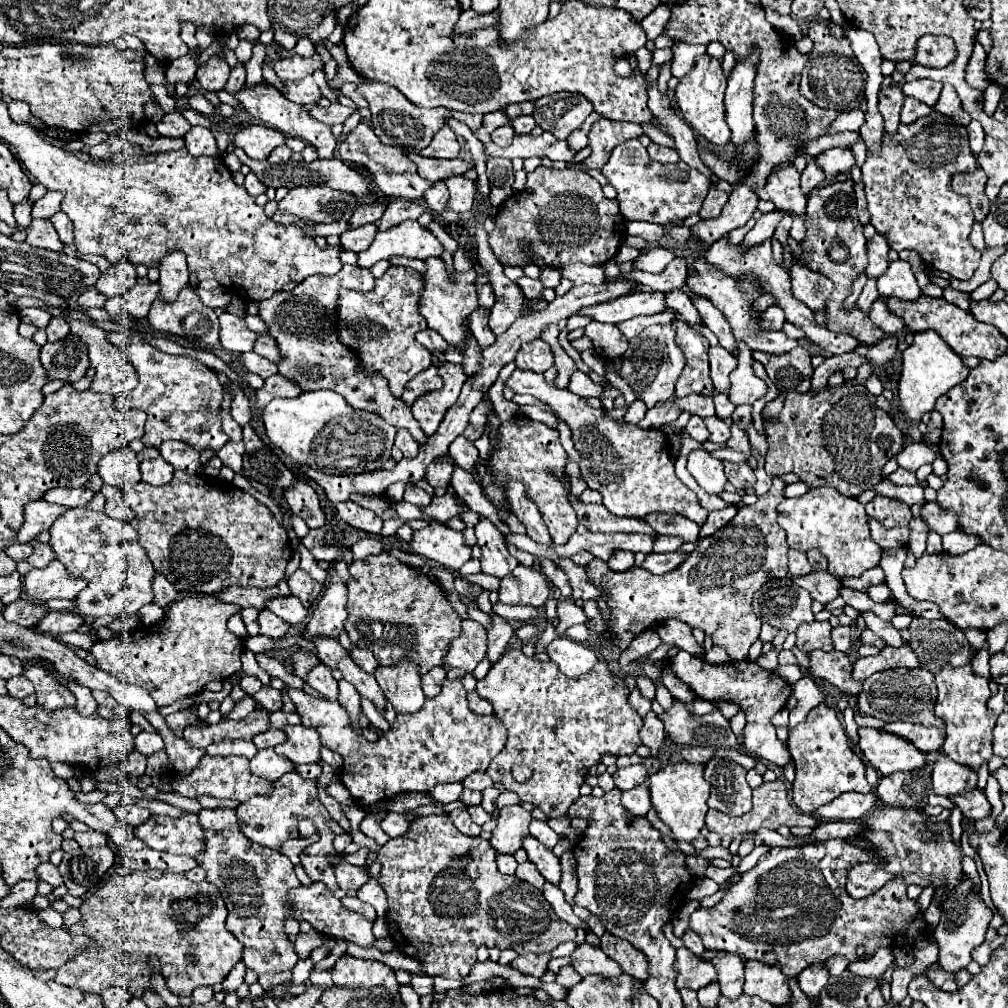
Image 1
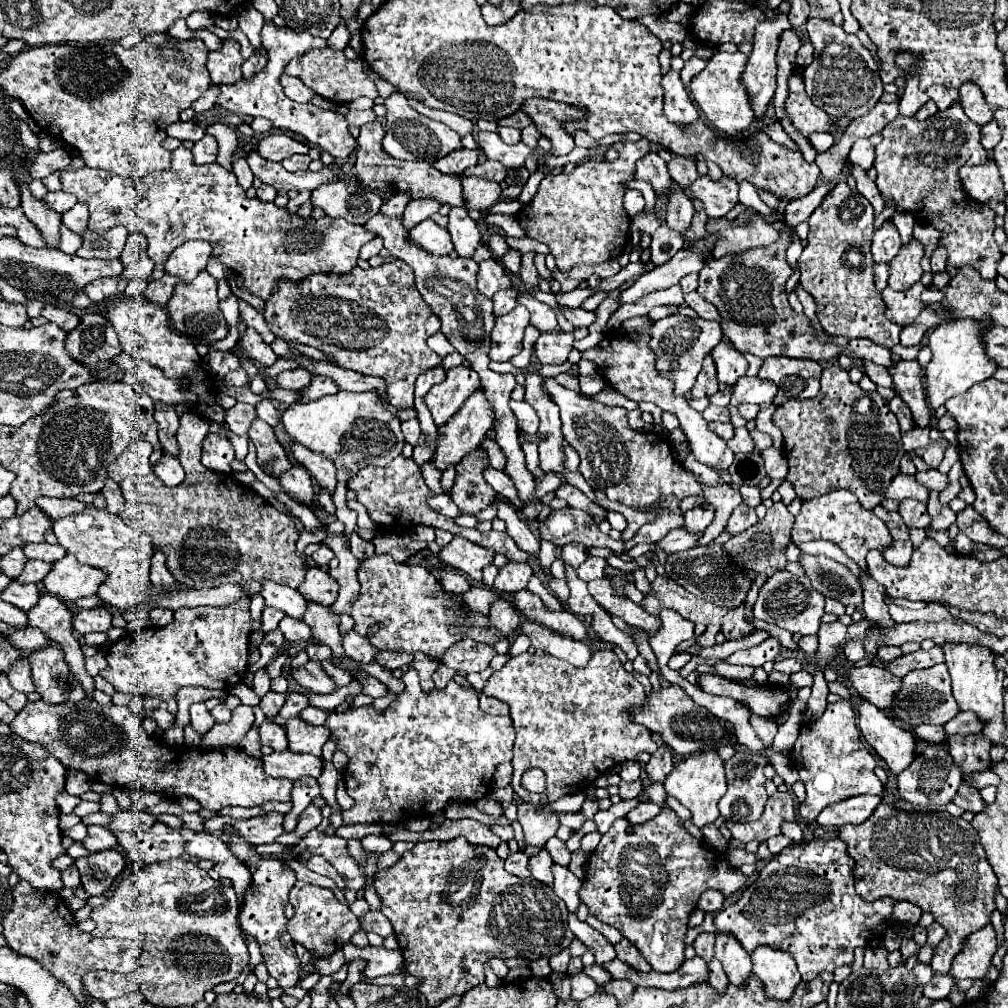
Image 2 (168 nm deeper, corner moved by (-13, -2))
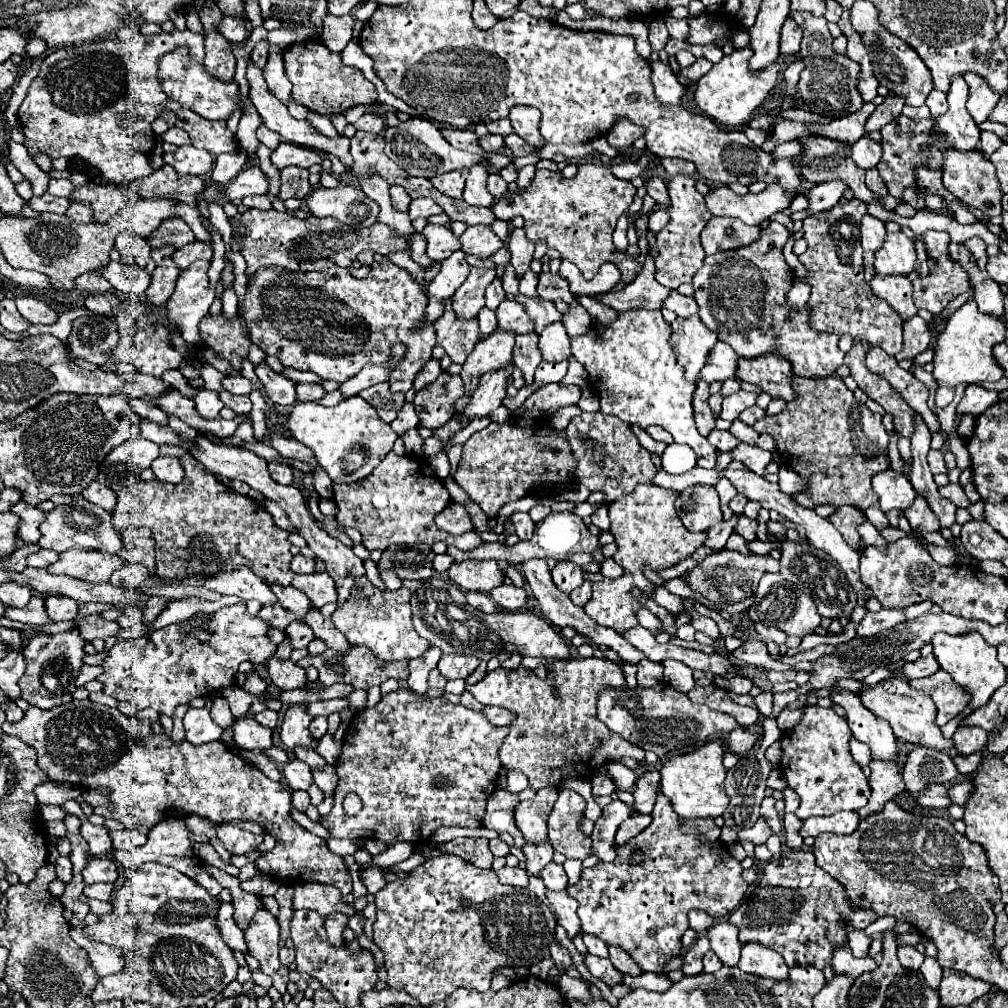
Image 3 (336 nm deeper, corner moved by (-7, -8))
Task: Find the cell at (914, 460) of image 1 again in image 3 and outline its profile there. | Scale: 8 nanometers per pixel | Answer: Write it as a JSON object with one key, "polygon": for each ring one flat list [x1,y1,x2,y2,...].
{"polygon":[[929,450,927,462,929,462,929,468,931,468,933,474,947,472,947,470,945,470,945,462,943,462,943,452,941,452,941,450]]}

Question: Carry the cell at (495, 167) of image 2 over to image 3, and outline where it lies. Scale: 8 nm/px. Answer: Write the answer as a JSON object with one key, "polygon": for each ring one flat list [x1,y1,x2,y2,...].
{"polygon":[[489,174,487,178,487,188,495,198,501,198,507,192,507,182,499,174]]}

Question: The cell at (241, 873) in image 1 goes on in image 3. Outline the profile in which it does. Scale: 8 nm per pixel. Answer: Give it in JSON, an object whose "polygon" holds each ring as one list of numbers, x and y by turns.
{"polygon":[[265,906,255,912,249,928,245,930,245,942,249,954,259,960,261,970,273,978,273,988,285,994,289,978,279,974,279,924]]}

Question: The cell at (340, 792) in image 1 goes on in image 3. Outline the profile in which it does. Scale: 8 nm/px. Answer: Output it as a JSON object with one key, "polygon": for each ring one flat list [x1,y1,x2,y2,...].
{"polygon":[[293,758,283,766,283,780,291,790,307,790,313,784,313,774,305,762]]}

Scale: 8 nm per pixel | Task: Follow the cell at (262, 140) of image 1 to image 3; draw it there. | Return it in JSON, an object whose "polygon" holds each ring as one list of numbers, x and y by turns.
{"polygon":[[281,142,273,152,271,152,271,162,283,170,287,166,299,166,299,168,309,168,313,164,319,164,323,160,321,154,317,154,311,148,297,146,291,142]]}

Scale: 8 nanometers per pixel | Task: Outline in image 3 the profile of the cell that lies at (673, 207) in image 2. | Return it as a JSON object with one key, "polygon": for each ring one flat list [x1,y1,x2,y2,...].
{"polygon":[[647,178,647,194,659,204,659,208,669,208,669,192,661,178]]}

